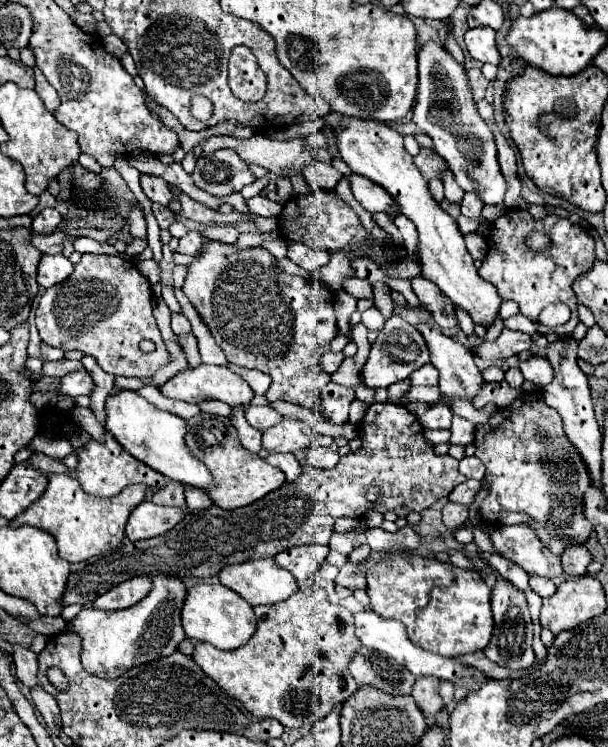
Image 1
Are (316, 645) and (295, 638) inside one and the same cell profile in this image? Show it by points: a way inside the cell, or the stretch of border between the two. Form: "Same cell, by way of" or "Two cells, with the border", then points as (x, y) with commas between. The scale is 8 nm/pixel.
Same cell, by way of (299, 649)

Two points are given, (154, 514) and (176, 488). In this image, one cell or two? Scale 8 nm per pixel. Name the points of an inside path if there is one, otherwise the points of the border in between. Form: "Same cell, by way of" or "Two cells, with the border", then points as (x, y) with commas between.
Two cells, with the border (149, 498), (153, 503), (156, 503), (157, 505), (179, 508), (182, 509), (184, 512)

